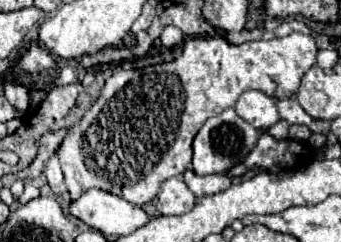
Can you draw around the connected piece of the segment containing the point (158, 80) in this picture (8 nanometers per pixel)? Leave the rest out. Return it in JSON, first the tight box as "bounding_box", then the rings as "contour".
{"bounding_box":[58,17,318,204],"contour":[[[288,17],[283,19],[273,31],[262,28],[262,30],[266,30],[266,32],[272,32],[272,34],[274,34],[272,38],[266,38],[266,40],[260,40],[260,42],[244,42],[244,44],[240,44],[240,46],[234,46],[234,44],[230,44],[226,38],[220,38],[220,36],[218,36],[218,38],[188,38],[188,40],[184,42],[184,52],[182,52],[182,56],[176,58],[174,62],[156,64],[156,66],[148,66],[148,68],[142,68],[142,70],[120,70],[120,72],[112,74],[112,78],[106,80],[106,84],[104,84],[104,88],[102,88],[102,94],[100,94],[100,98],[96,100],[96,104],[84,114],[84,118],[82,118],[78,124],[74,124],[74,126],[68,130],[64,142],[62,142],[60,148],[58,148],[58,158],[60,158],[62,172],[64,172],[64,184],[66,184],[68,192],[70,192],[70,198],[76,200],[76,198],[80,198],[86,190],[90,190],[90,188],[100,188],[100,190],[106,190],[106,192],[110,192],[110,194],[116,194],[116,196],[120,196],[120,198],[132,202],[132,204],[146,204],[146,202],[150,202],[150,200],[158,194],[160,184],[162,184],[164,180],[168,180],[168,178],[172,178],[172,176],[178,176],[178,174],[186,172],[186,170],[190,168],[190,164],[192,164],[192,138],[196,136],[196,132],[200,130],[200,126],[202,126],[210,116],[218,116],[222,110],[234,108],[234,104],[236,104],[236,100],[238,100],[238,96],[240,96],[242,92],[246,92],[246,90],[260,90],[260,92],[264,92],[266,96],[278,98],[278,100],[294,96],[294,94],[298,92],[298,86],[300,86],[302,76],[314,66],[314,62],[316,62],[316,52],[318,52],[316,42],[314,42],[310,36],[306,36],[306,32],[302,32],[302,26],[308,28],[301,19]]]}

